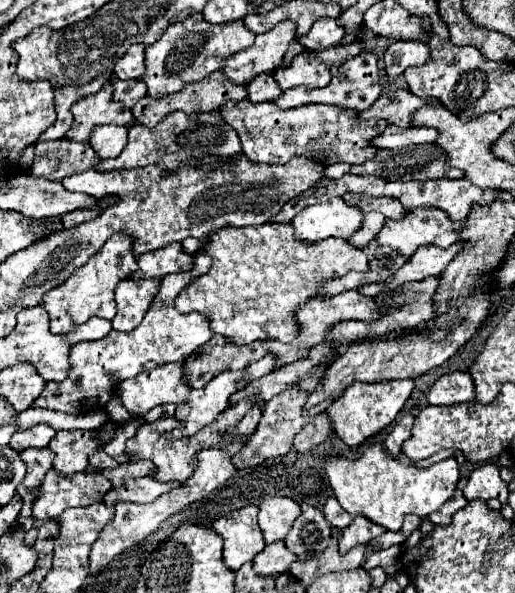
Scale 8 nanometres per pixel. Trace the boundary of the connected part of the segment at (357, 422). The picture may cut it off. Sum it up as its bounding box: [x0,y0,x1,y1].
[327,380,413,450]

